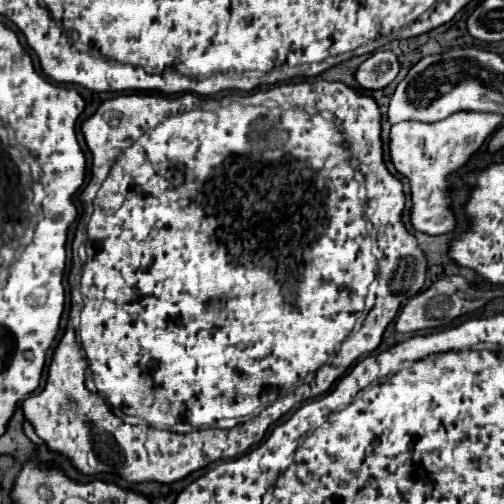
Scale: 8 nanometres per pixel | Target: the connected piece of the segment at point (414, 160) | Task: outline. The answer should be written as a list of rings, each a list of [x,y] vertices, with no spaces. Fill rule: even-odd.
[[[456,112],[446,120],[434,124],[422,122],[400,122],[390,130],[390,160],[394,168],[410,180],[412,210],[410,222],[416,230],[426,234],[446,234],[454,230],[456,220],[448,210],[446,178],[462,168],[466,160],[482,146],[482,138],[488,138],[496,126],[502,124],[500,114],[478,114],[478,112]]]

